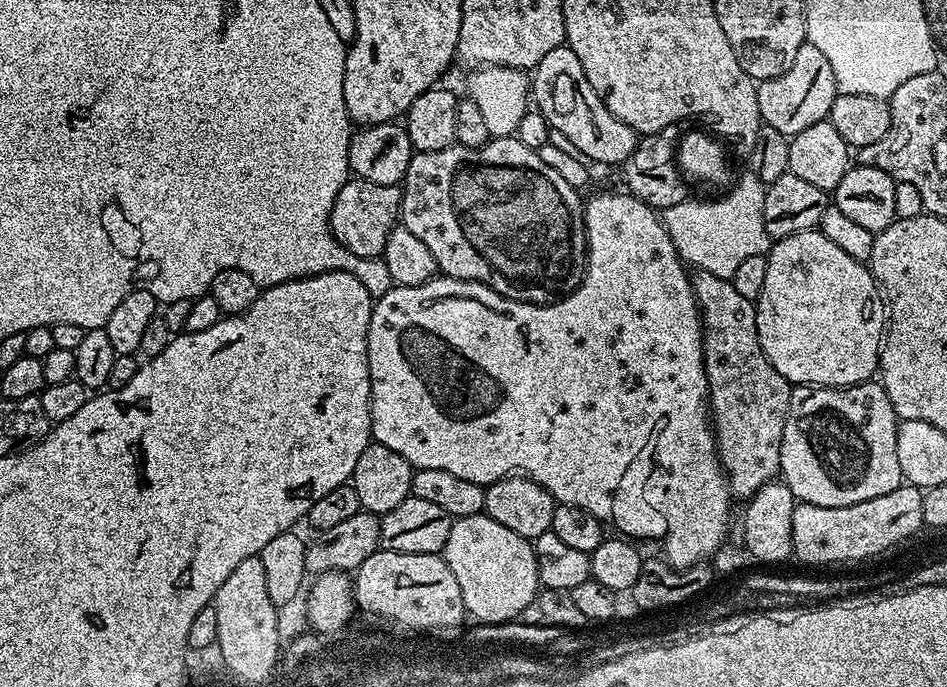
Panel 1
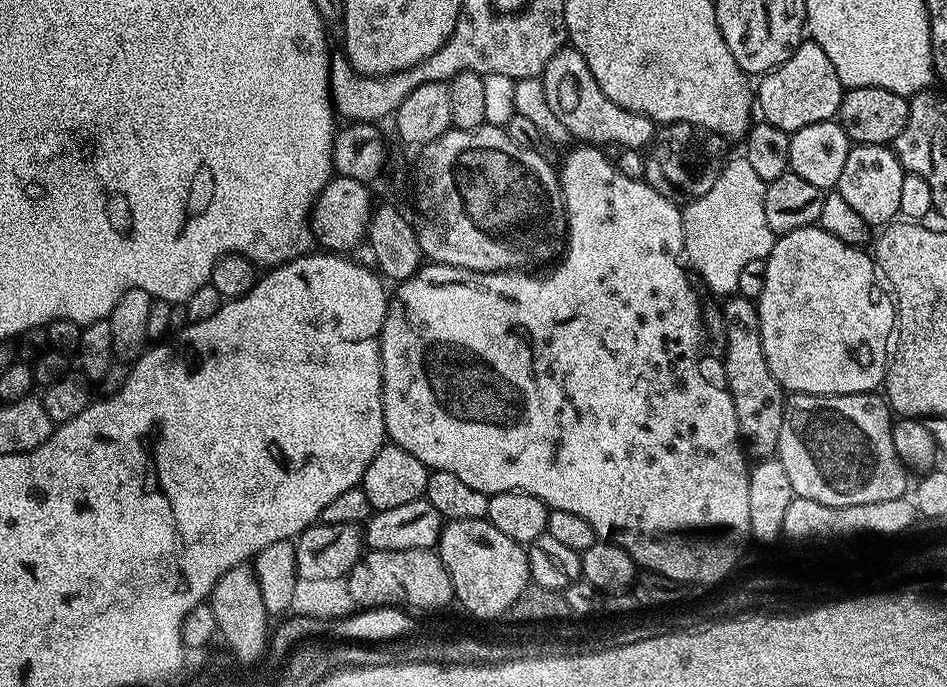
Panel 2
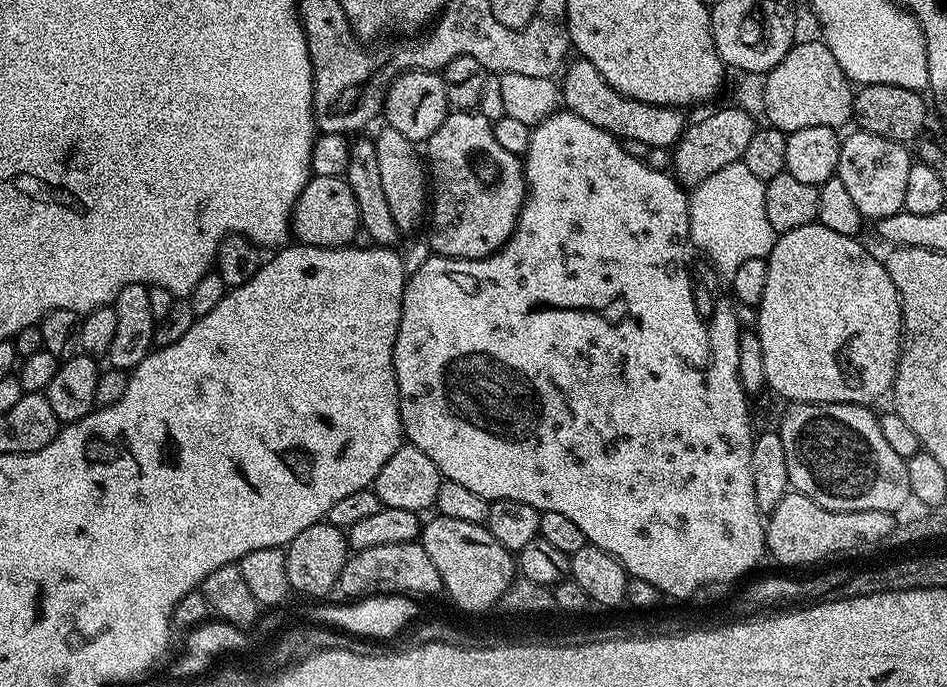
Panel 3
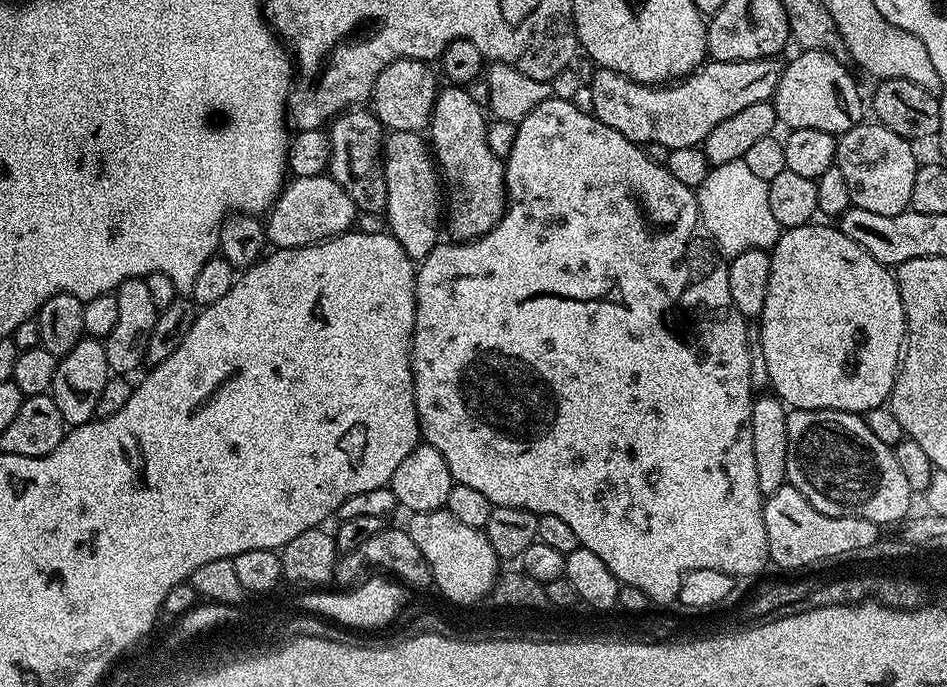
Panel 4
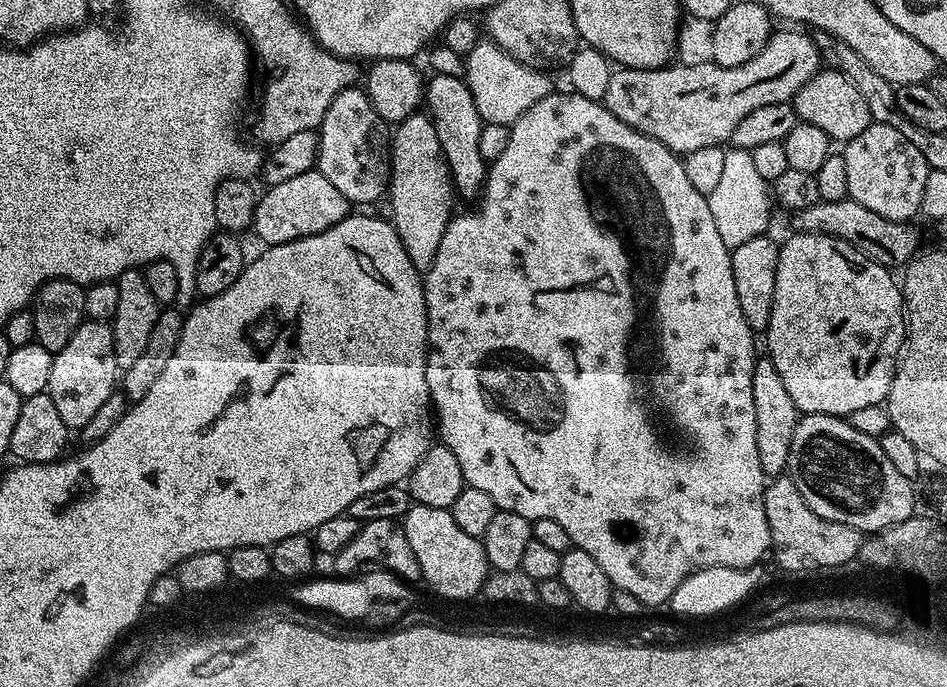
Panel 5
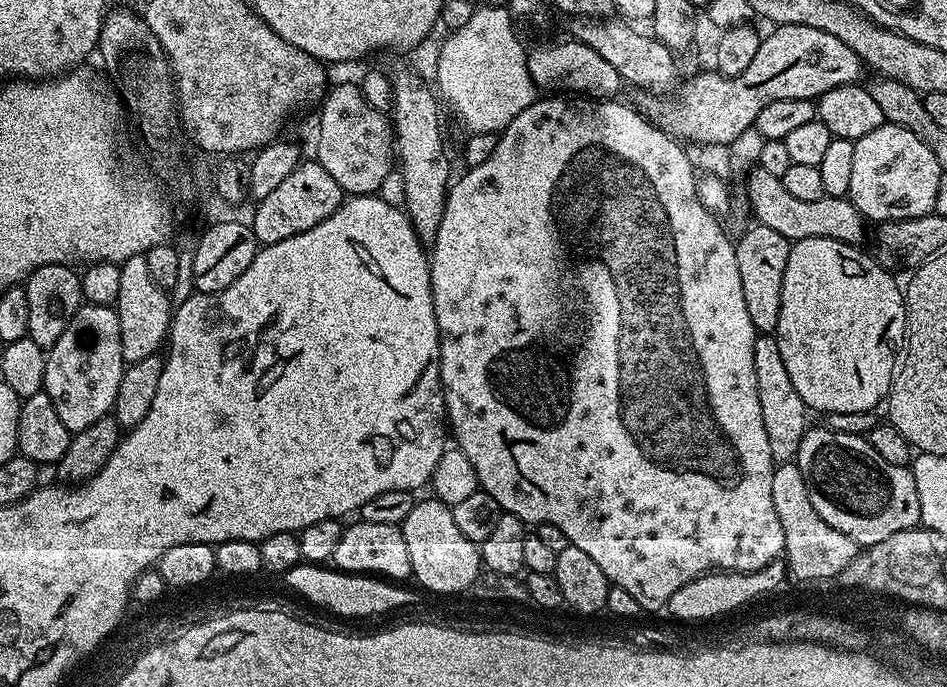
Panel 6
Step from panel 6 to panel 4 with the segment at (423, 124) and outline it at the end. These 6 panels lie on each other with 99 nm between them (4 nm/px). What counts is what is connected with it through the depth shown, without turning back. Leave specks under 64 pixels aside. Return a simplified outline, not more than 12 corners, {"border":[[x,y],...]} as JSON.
{"border":[[421,133],[383,141],[387,231],[413,262],[442,236],[442,177]]}

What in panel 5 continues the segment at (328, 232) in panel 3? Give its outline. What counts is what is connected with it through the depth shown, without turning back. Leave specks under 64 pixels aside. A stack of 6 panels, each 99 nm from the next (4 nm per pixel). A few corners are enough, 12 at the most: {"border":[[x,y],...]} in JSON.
{"border":[[317,170],[255,201],[261,245],[338,226],[350,203]]}

